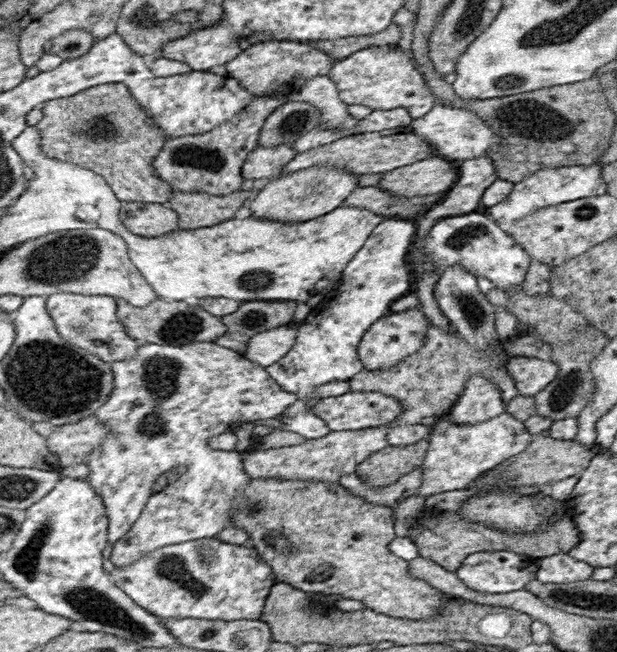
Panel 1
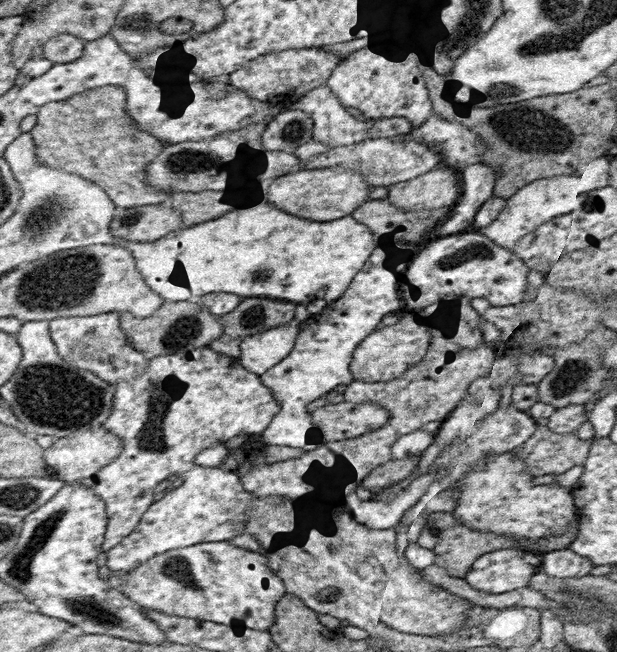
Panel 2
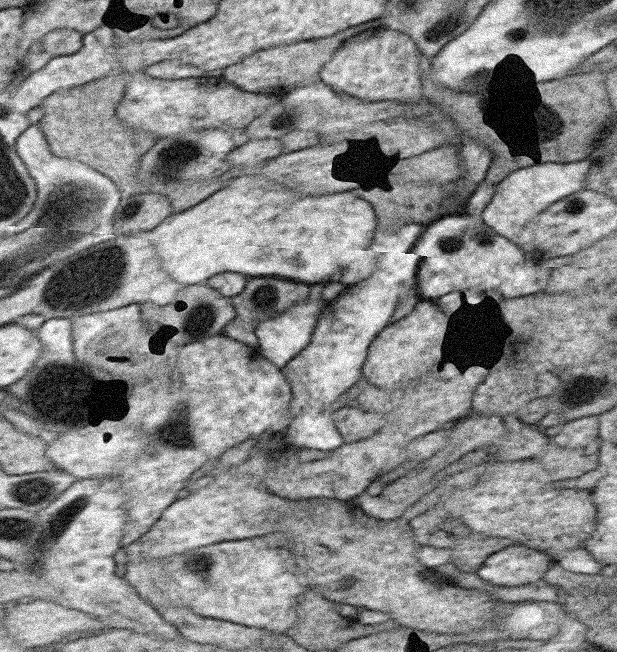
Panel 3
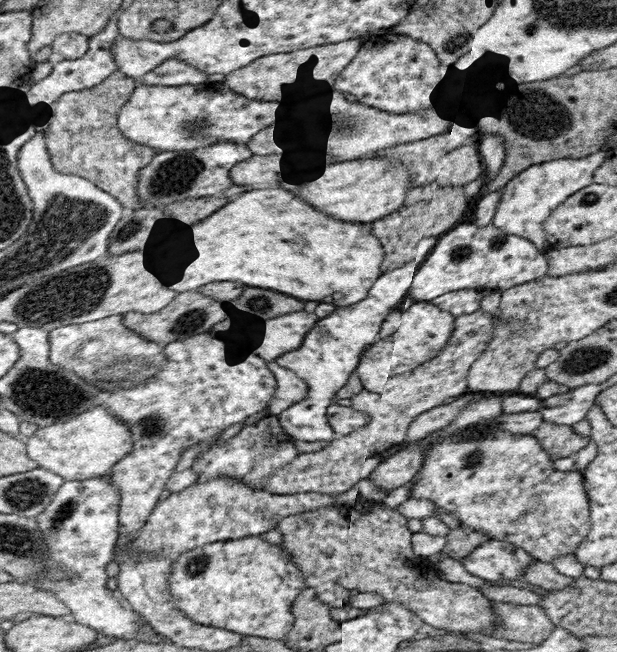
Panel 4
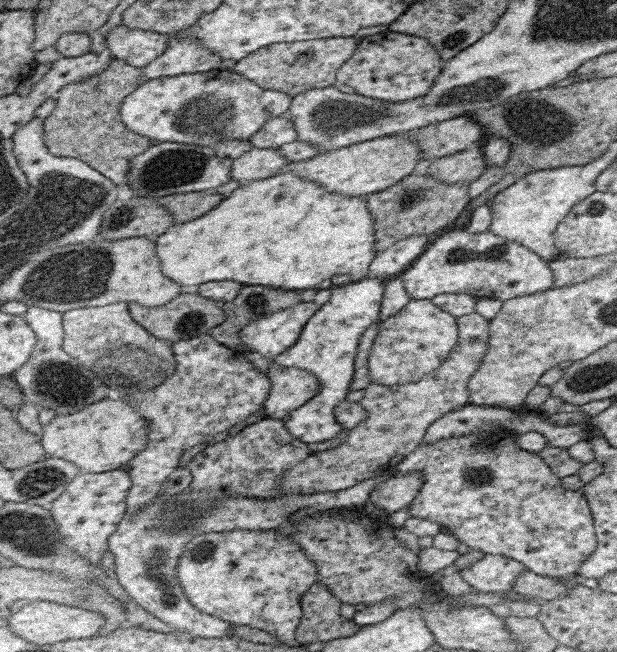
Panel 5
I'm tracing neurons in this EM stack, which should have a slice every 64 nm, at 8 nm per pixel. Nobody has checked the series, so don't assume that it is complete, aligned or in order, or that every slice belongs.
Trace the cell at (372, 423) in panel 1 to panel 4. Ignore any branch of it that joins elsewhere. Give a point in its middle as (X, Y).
(342, 420)

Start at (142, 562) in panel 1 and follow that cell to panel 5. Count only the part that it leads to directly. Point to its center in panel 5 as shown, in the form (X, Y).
(254, 579)

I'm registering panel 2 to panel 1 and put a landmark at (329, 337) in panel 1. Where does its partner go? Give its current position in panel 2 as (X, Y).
(324, 345)

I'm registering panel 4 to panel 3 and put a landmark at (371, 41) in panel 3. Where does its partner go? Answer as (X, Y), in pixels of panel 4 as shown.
(390, 47)

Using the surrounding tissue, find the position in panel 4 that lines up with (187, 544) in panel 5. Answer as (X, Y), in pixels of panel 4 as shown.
(191, 552)

